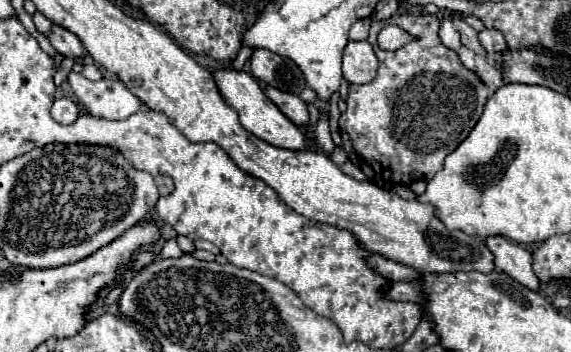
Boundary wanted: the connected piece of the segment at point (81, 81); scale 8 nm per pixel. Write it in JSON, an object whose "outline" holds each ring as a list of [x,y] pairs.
{"outline":[[[71,72],[67,82],[71,84],[77,98],[85,104],[87,112],[97,118],[123,120],[141,110],[141,100],[127,90],[117,78],[101,78],[97,82],[87,80],[83,74]]]}

